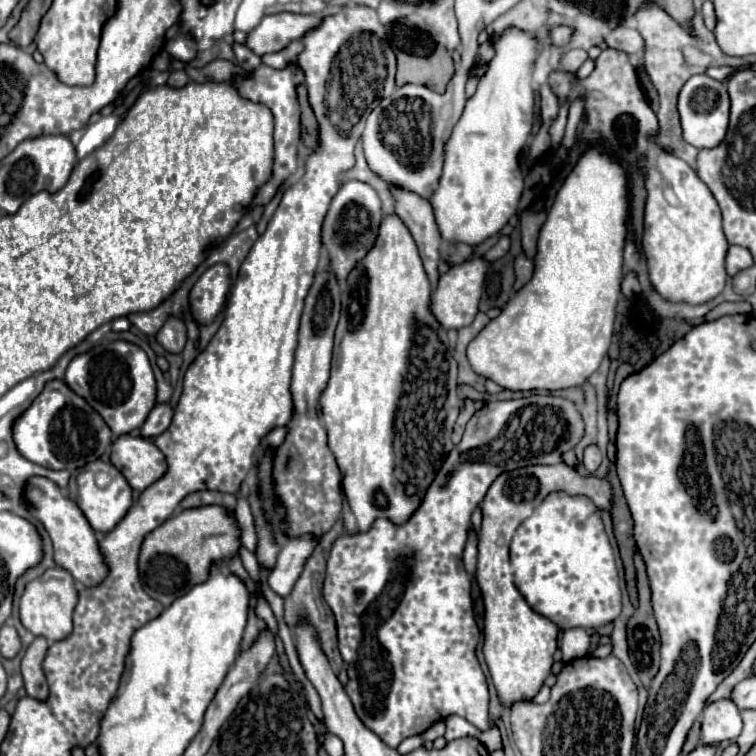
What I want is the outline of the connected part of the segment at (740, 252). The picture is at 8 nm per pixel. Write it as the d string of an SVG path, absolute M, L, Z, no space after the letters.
M729 246L727 258L725 258L725 268L727 268L729 276L735 276L739 270L749 268L751 264L753 264L753 258L751 258L747 248L743 248L743 246Z

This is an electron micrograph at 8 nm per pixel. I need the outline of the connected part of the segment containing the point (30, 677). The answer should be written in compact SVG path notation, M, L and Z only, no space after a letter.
M37 636L29 648L25 650L23 658L21 658L21 674L23 674L23 682L25 682L25 690L29 696L45 700L49 694L47 682L45 682L45 674L41 668L41 662L45 658L45 652L49 648L49 642L43 636Z

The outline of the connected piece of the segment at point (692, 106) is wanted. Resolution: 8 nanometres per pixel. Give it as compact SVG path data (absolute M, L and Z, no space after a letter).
M697 74L689 78L677 98L677 110L681 118L681 128L683 128L683 138L695 148L713 148L717 146L727 132L729 124L729 96L727 88L723 82L713 80L705 74Z

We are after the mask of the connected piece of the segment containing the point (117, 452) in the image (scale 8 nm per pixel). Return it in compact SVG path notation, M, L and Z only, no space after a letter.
M121 434L111 444L111 464L125 476L131 488L145 490L149 484L159 480L167 462L159 448L141 436Z

